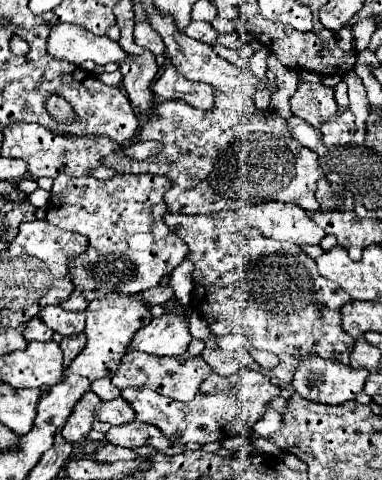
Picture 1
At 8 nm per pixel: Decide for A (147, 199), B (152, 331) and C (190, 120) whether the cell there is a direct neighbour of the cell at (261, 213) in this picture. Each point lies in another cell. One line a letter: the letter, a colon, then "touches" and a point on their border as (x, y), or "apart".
A: apart
B: apart
C: touches (275, 200)

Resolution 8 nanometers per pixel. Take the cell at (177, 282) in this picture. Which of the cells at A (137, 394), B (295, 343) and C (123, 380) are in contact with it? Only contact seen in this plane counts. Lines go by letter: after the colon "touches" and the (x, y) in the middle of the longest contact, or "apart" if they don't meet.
A: apart
B: touches (191, 280)
C: apart

